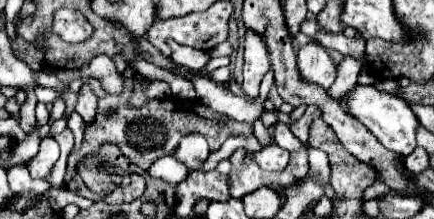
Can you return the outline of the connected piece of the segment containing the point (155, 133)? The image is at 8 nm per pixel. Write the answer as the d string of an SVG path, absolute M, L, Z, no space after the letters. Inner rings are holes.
M128 79L126 81L126 87L124 87L124 93L120 97L110 97L110 95L104 95L98 103L98 113L96 113L96 119L92 125L86 127L84 131L84 139L82 139L82 147L78 151L72 151L68 155L68 169L66 169L66 177L64 177L64 183L66 187L80 195L80 197L88 197L88 187L84 187L80 175L76 175L76 163L84 157L84 155L90 155L94 151L100 149L100 145L104 143L114 143L120 147L122 155L132 161L134 165L142 167L142 169L150 169L150 165L164 157L164 155L172 155L180 143L182 137L190 135L190 133L202 133L210 145L210 151L216 151L220 149L220 145L230 137L230 135L252 135L252 127L246 125L246 123L238 123L234 119L218 119L218 115L214 113L214 121L174 121L174 113L176 113L176 105L172 99L152 99L148 105L144 105L142 109L132 109L128 107L128 99L130 99L130 93L132 93L132 83L134 79ZM110 107L116 107L116 113L112 117L104 117L104 111L110 109Z

